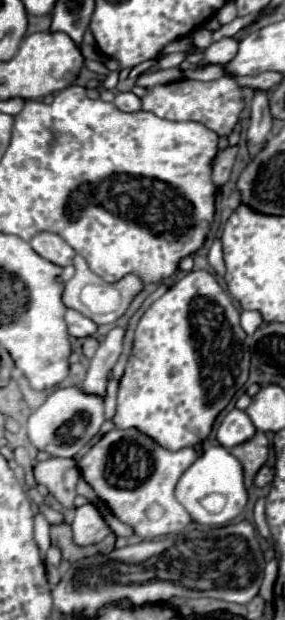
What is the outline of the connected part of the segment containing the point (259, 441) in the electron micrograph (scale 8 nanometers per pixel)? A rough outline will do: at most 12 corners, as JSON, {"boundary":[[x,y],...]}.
{"boundary":[[257,431],[231,449],[243,465],[245,485],[267,461],[269,441]]}

